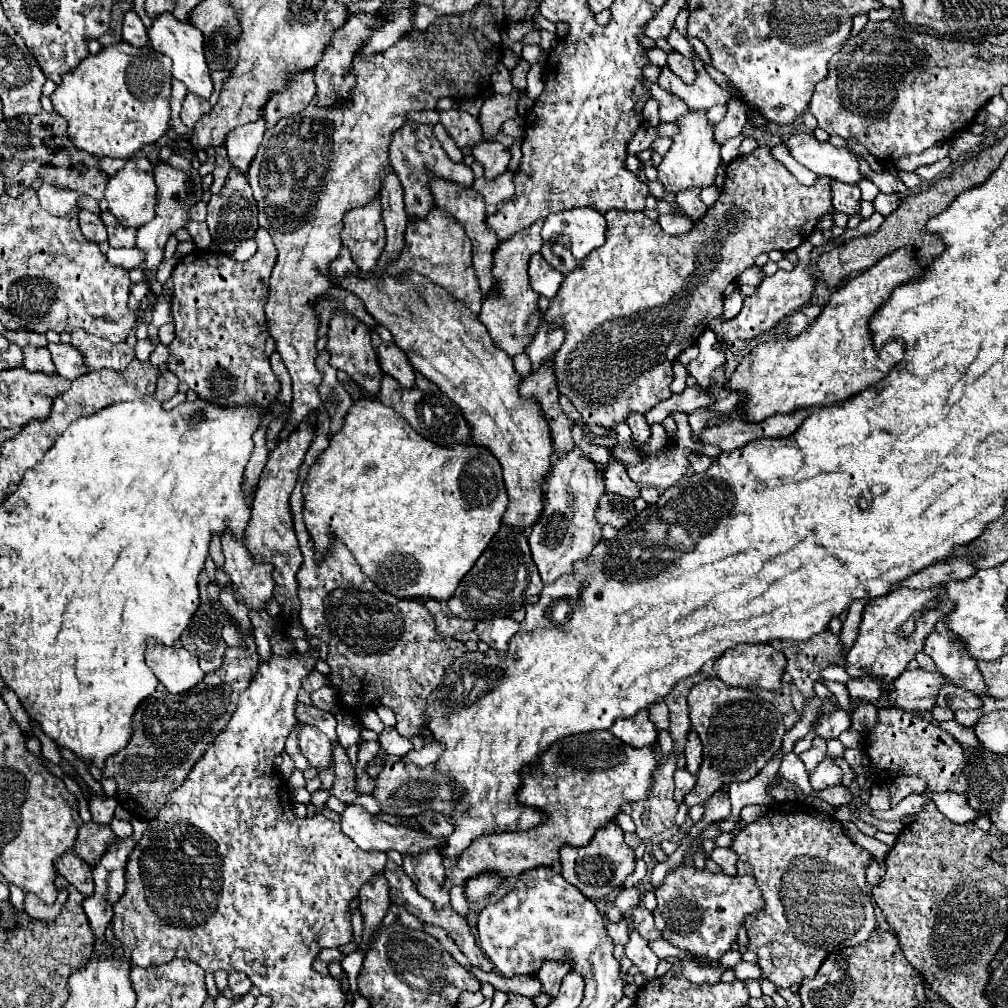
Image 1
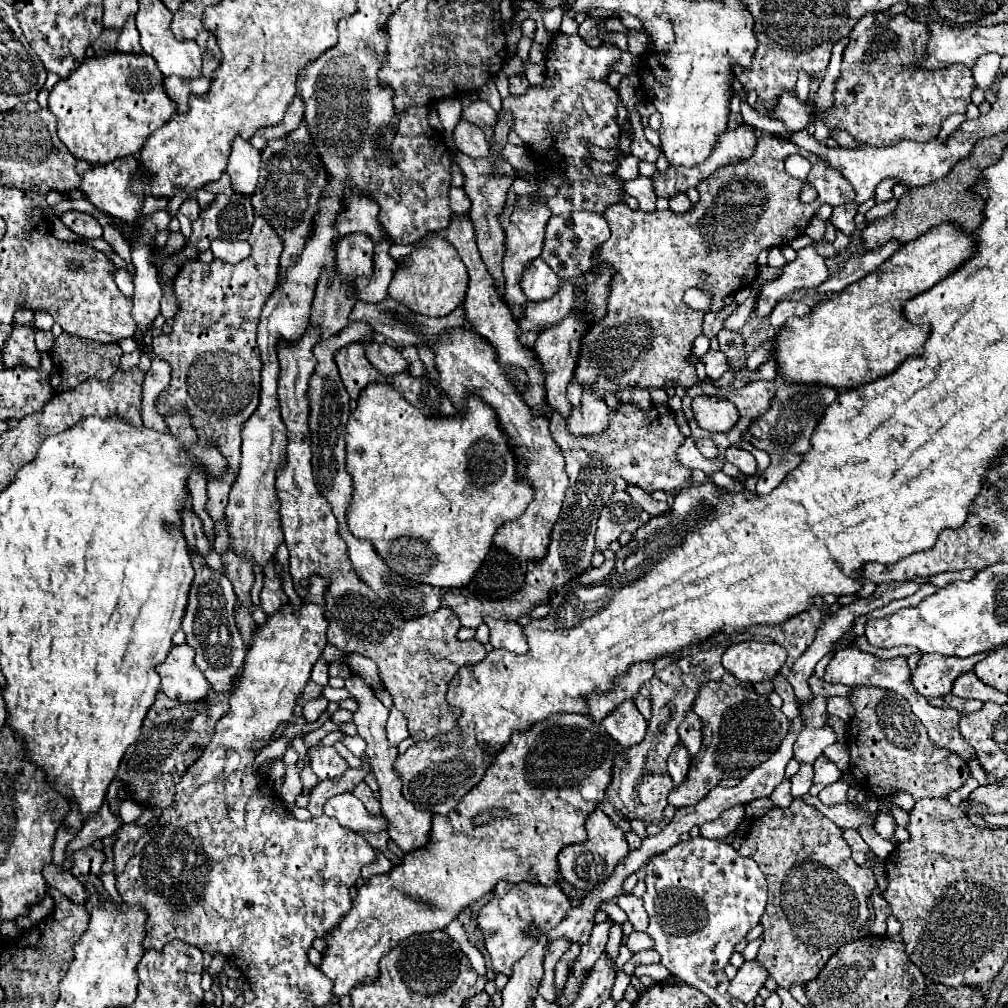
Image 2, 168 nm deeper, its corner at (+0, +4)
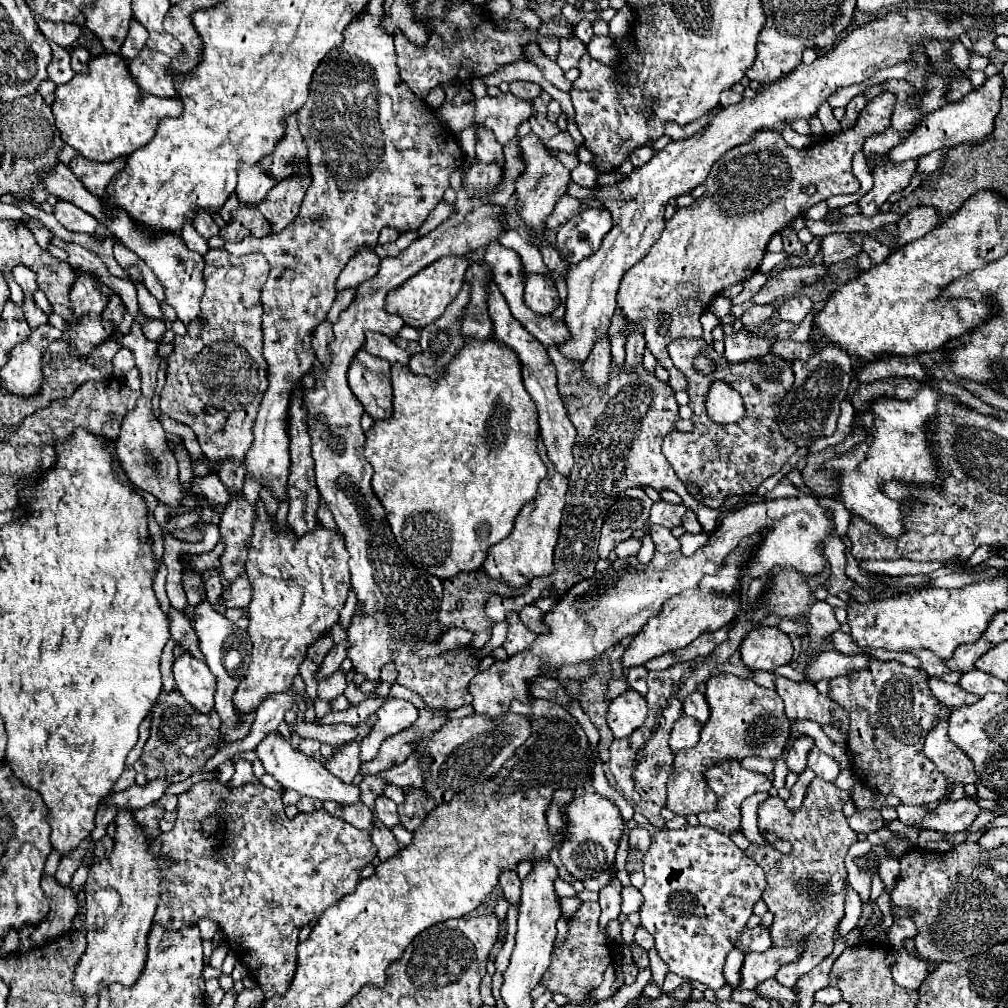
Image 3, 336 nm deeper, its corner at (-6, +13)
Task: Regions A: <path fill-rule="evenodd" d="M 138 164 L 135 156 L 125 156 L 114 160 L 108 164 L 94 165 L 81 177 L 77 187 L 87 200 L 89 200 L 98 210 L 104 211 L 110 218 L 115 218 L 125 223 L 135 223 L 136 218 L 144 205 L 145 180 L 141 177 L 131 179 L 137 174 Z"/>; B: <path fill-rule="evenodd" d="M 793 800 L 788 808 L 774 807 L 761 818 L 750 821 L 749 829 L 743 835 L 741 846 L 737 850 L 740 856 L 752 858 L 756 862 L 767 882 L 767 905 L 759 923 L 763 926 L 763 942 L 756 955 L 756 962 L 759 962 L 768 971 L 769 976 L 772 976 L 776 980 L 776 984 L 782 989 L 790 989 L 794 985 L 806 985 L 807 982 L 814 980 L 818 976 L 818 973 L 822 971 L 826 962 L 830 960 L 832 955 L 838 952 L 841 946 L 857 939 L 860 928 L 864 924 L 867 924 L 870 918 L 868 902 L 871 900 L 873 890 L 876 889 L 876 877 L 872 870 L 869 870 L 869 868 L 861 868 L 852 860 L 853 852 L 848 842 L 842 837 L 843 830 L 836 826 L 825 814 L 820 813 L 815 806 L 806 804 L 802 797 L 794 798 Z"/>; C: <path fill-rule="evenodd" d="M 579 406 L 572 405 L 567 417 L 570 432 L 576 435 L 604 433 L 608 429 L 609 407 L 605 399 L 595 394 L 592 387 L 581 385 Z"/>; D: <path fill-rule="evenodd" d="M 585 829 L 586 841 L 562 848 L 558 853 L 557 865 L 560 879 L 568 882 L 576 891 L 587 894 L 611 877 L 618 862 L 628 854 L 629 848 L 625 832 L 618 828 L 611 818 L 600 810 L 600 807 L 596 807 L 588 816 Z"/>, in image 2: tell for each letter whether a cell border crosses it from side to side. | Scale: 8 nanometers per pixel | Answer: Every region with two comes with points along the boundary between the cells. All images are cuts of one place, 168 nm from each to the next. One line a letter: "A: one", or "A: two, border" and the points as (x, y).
A: one
B: one
C: one
D: one

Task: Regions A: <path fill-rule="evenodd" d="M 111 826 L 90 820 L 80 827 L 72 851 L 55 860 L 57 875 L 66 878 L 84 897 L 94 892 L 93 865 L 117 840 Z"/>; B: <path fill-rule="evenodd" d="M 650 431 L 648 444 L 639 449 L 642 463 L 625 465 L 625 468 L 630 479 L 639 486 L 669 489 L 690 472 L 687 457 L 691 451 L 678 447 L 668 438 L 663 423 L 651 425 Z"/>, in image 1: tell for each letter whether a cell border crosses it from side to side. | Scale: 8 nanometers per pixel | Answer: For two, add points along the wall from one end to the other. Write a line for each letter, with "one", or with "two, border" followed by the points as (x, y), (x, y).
A: two, border (72, 852), (82, 858), (92, 865)
B: one

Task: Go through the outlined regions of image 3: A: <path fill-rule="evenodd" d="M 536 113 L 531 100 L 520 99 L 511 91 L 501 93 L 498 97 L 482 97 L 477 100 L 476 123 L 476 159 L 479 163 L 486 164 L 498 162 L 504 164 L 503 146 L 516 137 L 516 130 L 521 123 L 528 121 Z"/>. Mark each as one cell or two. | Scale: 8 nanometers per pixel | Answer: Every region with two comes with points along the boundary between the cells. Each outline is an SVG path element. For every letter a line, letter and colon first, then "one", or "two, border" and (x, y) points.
A: two, border (476, 124), (479, 123), (488, 128), (503, 145)

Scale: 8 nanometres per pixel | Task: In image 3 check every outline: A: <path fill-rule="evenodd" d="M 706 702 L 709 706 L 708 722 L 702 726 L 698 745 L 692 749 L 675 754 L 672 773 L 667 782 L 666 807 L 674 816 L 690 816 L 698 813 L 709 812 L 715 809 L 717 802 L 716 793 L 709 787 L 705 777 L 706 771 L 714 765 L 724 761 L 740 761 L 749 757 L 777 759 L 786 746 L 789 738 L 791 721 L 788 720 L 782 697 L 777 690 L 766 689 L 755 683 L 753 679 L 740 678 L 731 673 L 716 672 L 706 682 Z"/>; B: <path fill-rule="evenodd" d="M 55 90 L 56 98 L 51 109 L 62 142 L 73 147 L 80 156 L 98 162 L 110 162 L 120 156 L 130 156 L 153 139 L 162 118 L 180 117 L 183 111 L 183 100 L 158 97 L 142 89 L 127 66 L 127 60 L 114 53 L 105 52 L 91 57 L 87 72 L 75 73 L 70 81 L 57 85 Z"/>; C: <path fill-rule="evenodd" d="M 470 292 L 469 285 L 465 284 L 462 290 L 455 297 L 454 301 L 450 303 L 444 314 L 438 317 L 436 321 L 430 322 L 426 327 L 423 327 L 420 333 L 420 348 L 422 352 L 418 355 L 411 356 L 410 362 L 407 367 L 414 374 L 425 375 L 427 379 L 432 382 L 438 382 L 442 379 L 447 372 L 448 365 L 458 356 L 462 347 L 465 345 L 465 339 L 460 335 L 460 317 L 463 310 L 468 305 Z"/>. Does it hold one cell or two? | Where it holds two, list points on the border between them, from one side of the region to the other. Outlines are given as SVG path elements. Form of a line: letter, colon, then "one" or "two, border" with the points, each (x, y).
A: one
B: one
C: one

